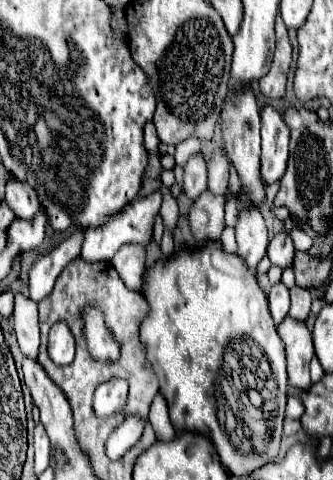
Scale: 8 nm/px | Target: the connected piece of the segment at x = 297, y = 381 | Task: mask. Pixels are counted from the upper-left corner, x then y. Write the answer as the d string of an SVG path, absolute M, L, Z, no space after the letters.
M289 315L281 321L281 325L277 327L277 331L279 331L279 337L285 343L289 385L293 385L297 389L307 389L311 385L311 379L309 379L309 361L315 355L313 353L311 331L307 329L305 321L291 319Z

